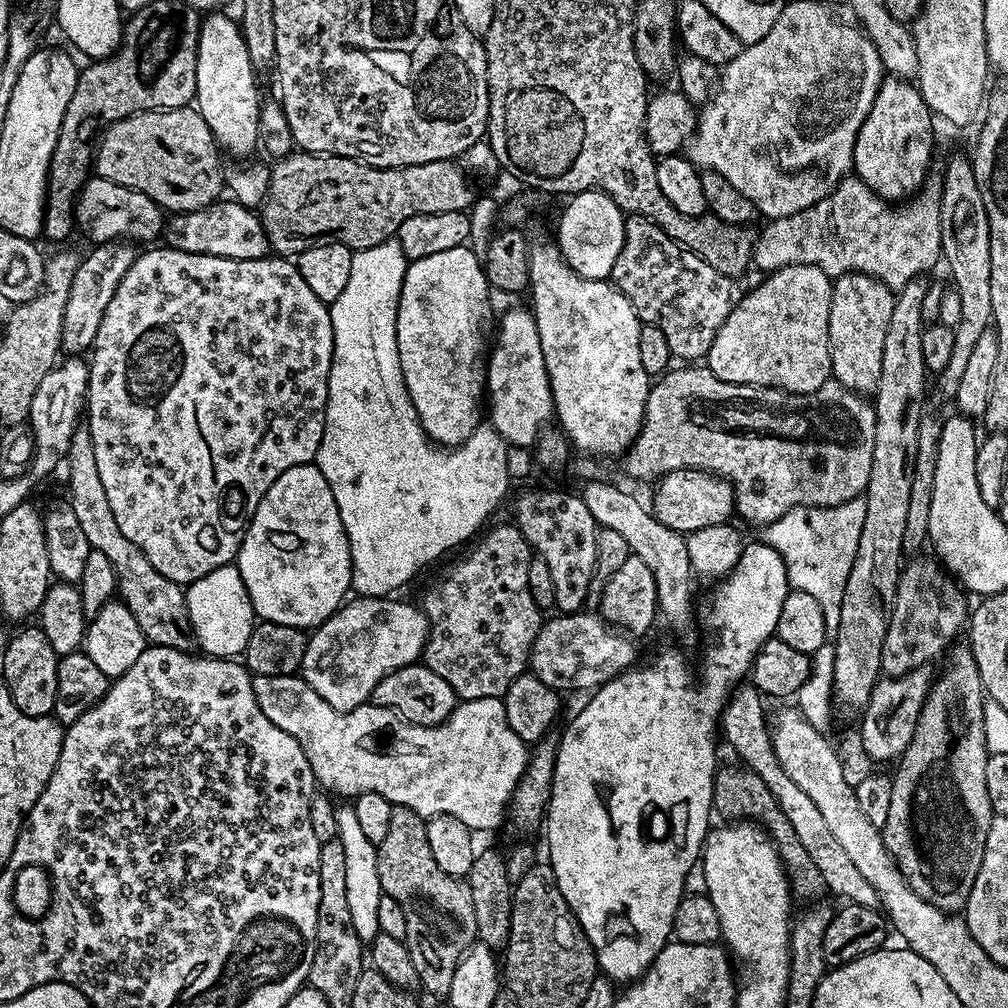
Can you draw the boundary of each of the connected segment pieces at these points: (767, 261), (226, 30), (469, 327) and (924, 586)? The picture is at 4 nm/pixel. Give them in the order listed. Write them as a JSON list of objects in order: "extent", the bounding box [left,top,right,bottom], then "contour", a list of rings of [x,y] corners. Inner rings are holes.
[{"extent":[752,174,942,290],"contour":[[[849,174],[837,184],[836,189],[832,191],[826,198],[822,198],[818,202],[814,202],[814,206],[810,206],[806,210],[802,210],[798,214],[790,214],[789,216],[778,216],[767,221],[768,224],[763,229],[759,229],[756,237],[756,245],[752,251],[753,265],[758,269],[761,268],[761,273],[767,274],[769,272],[777,272],[779,268],[786,266],[794,266],[795,264],[809,264],[818,270],[822,270],[828,277],[835,278],[837,276],[845,276],[851,272],[861,272],[867,276],[872,276],[878,282],[882,282],[888,288],[899,290],[910,283],[912,280],[921,279],[926,273],[931,270],[937,263],[942,260],[942,253],[940,251],[940,243],[942,242],[942,218],[940,217],[940,185],[942,183],[939,175],[932,174],[925,179],[922,187],[909,199],[907,202],[901,203],[899,206],[893,206],[889,201],[882,199],[877,192],[872,192],[870,186],[866,186],[860,181],[859,176]]]},{"extent":[194,10,262,158],"contour":[[[212,10],[201,19],[198,34],[198,70],[196,71],[196,99],[194,107],[202,114],[206,126],[214,134],[217,145],[232,158],[248,158],[252,151],[262,144],[262,129],[260,127],[260,88],[256,85],[257,69],[252,67],[250,54],[246,50],[244,36],[240,33],[240,25],[220,10]]]},{"extent":[396,246,494,446],"contour":[[[454,246],[454,250],[441,250],[438,254],[429,254],[427,258],[411,261],[404,275],[398,302],[396,337],[398,338],[398,358],[402,362],[402,378],[406,382],[406,390],[410,394],[410,398],[414,402],[414,410],[424,428],[424,435],[437,446],[455,446],[466,442],[466,438],[470,438],[470,434],[474,434],[474,430],[482,423],[482,397],[486,392],[486,384],[482,377],[486,372],[486,349],[489,347],[490,333],[494,328],[494,313],[490,302],[492,288],[484,273],[484,265],[481,257],[477,253],[475,256],[470,249],[471,247],[468,246]]]},{"extent":[882,557,970,678],"contour":[[[922,557],[909,559],[900,571],[890,626],[882,646],[882,672],[888,678],[904,676],[915,668],[931,665],[935,656],[943,657],[951,640],[965,631],[970,620],[965,589],[935,559]]]}]

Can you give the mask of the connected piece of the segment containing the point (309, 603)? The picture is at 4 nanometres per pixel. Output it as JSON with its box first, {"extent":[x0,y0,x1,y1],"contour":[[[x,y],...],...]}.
{"extent":[234,463,352,630],"contour":[[[315,463],[299,464],[290,470],[286,470],[266,490],[262,502],[258,502],[258,510],[248,523],[248,529],[244,531],[244,540],[240,544],[240,550],[234,561],[236,569],[242,574],[242,582],[246,582],[246,590],[250,594],[250,602],[254,606],[257,617],[260,620],[278,622],[282,626],[294,626],[305,630],[315,630],[339,610],[341,604],[345,603],[352,587],[352,559],[350,558],[350,542],[346,530],[342,526],[342,514],[338,514],[338,502],[334,502],[334,490],[330,490],[330,482],[320,473]]]}

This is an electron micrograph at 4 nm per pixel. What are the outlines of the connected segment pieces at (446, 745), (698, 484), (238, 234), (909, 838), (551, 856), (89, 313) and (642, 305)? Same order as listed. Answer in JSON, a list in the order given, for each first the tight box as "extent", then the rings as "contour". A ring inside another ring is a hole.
[{"extent":[252,676,530,833],"contour":[[[253,676],[252,685],[262,706],[262,714],[286,730],[302,746],[315,774],[319,787],[337,797],[355,798],[362,794],[382,794],[393,806],[409,808],[425,818],[438,814],[450,814],[477,833],[488,832],[500,823],[505,823],[510,801],[524,771],[530,755],[529,745],[510,728],[506,720],[506,706],[501,697],[478,698],[457,703],[443,724],[436,727],[418,726],[404,720],[389,708],[366,703],[352,712],[339,712],[330,706],[314,690],[303,676]]]},{"extent":[650,468,736,534],"contour":[[[683,468],[659,477],[650,511],[663,526],[687,534],[702,530],[702,526],[729,523],[736,511],[736,495],[727,480],[697,468]]]},{"extent":[165,198,270,261],"contour":[[[224,198],[202,210],[173,215],[165,225],[165,243],[186,253],[210,254],[238,261],[260,260],[270,250],[259,215],[240,203]]]},{"extent":[882,647,993,914],"contour":[[[953,647],[947,653],[946,661],[952,669],[944,677],[937,679],[933,683],[932,691],[928,694],[928,701],[924,703],[924,709],[920,711],[920,721],[914,730],[914,738],[910,746],[906,746],[904,755],[900,757],[895,765],[896,772],[892,776],[893,790],[890,791],[890,810],[887,811],[886,822],[882,829],[884,845],[888,852],[896,860],[900,867],[900,872],[904,875],[904,880],[916,891],[923,900],[933,904],[935,908],[940,908],[949,914],[963,913],[966,902],[970,898],[970,890],[974,890],[974,878],[978,878],[978,870],[982,866],[982,854],[986,850],[986,834],[990,834],[992,825],[993,810],[990,802],[990,794],[986,790],[986,762],[990,755],[986,746],[986,730],[984,729],[984,706],[986,703],[986,693],[984,683],[978,674],[978,666],[974,662],[974,654],[971,647]]]},{"extent":[546,542,790,982],"contour":[[[751,542],[745,543],[742,554],[738,558],[738,562],[734,566],[734,570],[729,572],[727,576],[723,577],[715,585],[716,593],[712,596],[712,601],[708,604],[708,613],[702,616],[702,624],[706,629],[706,643],[703,645],[702,651],[704,650],[704,673],[700,676],[700,681],[695,684],[692,681],[692,672],[688,669],[688,664],[684,661],[685,653],[683,651],[677,650],[675,647],[668,648],[665,652],[660,652],[656,657],[653,658],[649,664],[643,664],[643,662],[637,663],[635,666],[628,669],[627,672],[619,672],[613,680],[606,681],[605,684],[601,684],[599,688],[595,689],[591,693],[592,696],[588,700],[588,705],[573,718],[568,724],[568,729],[564,732],[564,737],[561,735],[558,740],[558,747],[556,749],[556,765],[554,766],[554,778],[552,779],[552,796],[548,800],[548,810],[546,813],[546,828],[548,824],[548,856],[546,856],[547,863],[551,864],[554,870],[554,878],[556,879],[556,885],[558,890],[562,894],[562,898],[566,898],[566,902],[570,906],[573,916],[575,916],[577,923],[580,924],[580,931],[583,932],[584,936],[588,939],[588,945],[592,947],[593,952],[596,954],[596,962],[599,971],[603,973],[607,979],[613,982],[619,982],[619,980],[628,980],[627,982],[635,982],[643,976],[644,971],[649,968],[652,964],[652,959],[663,950],[665,944],[669,943],[670,937],[672,936],[672,923],[674,922],[674,910],[678,910],[678,902],[680,897],[685,895],[684,883],[686,882],[686,874],[689,873],[690,868],[697,864],[701,859],[702,849],[704,846],[704,841],[710,831],[710,825],[708,825],[708,815],[711,817],[713,815],[713,805],[712,805],[712,787],[714,786],[716,769],[718,767],[718,760],[716,760],[716,736],[718,740],[718,721],[723,713],[724,706],[728,702],[729,696],[732,695],[734,689],[751,673],[752,663],[754,658],[758,654],[758,650],[767,640],[773,639],[776,634],[776,627],[778,626],[778,614],[782,614],[782,602],[786,602],[788,593],[790,591],[790,585],[788,583],[788,575],[786,574],[786,566],[782,562],[782,558],[776,550],[765,544],[763,542],[757,542],[757,544],[751,544]]]},{"extent":[60,239,138,354],"contour":[[[123,239],[96,244],[93,249],[88,257],[85,255],[81,259],[74,274],[74,282],[70,286],[70,298],[66,302],[66,318],[62,326],[60,347],[68,354],[80,354],[83,348],[88,350],[95,345],[98,326],[102,326],[102,314],[106,314],[106,306],[110,306],[110,298],[114,298],[118,282],[126,278],[126,270],[134,266],[138,255],[137,245]]]},{"extent":[611,215,742,362],"contour":[[[629,215],[624,221],[624,245],[618,254],[618,262],[612,267],[611,283],[634,306],[636,316],[641,324],[653,324],[666,334],[666,342],[670,342],[673,357],[684,362],[696,362],[707,357],[710,346],[716,337],[716,331],[730,318],[730,310],[738,306],[742,295],[739,279],[718,274],[714,266],[702,262],[688,248],[681,248],[672,238],[658,227],[652,220],[637,215]]]}]

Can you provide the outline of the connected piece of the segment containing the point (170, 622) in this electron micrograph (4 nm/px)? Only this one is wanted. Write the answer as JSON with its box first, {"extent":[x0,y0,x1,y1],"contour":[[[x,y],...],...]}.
{"extent":[66,426,197,652],"contour":[[[78,426],[70,438],[66,468],[68,464],[68,493],[66,499],[78,517],[86,542],[90,542],[92,550],[102,550],[106,558],[110,558],[110,566],[114,566],[116,587],[119,599],[138,622],[145,641],[152,646],[166,646],[174,650],[192,652],[197,647],[196,635],[190,622],[190,610],[186,606],[185,589],[170,578],[158,574],[154,566],[150,566],[145,554],[126,534],[118,522],[114,522],[114,514],[110,510],[110,502],[106,502],[106,489],[102,487],[102,477],[98,474],[98,461],[94,458],[94,438],[87,427]]]}

